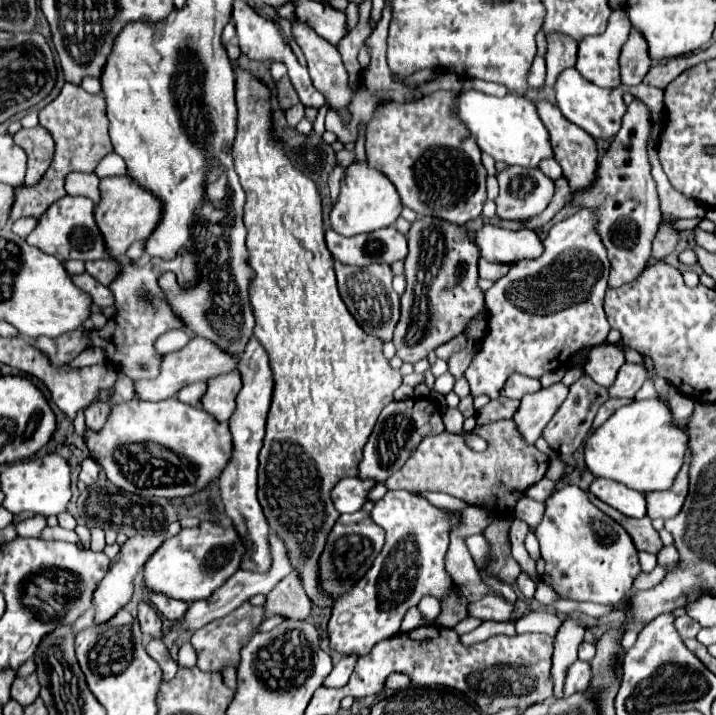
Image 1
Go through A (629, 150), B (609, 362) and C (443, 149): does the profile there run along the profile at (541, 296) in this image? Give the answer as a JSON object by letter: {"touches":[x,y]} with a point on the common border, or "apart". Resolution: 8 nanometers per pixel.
{"A":{"touches":[601,243]},"B":{"touches":[597,344]},"C":"apart"}

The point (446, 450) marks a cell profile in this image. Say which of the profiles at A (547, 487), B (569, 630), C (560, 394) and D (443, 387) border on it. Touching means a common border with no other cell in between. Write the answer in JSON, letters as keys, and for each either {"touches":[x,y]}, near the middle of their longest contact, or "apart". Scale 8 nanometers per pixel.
{"A":{"touches":[533,484]},"B":"apart","C":{"touches":[519,434]},"D":"apart"}

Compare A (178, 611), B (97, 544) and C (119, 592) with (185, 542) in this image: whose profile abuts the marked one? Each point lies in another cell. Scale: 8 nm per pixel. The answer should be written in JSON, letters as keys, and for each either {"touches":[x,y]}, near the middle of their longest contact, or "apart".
{"A":{"touches":[169,597]},"B":"apart","C":{"touches":[153,552]}}

